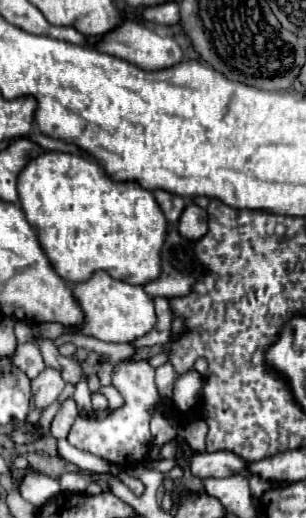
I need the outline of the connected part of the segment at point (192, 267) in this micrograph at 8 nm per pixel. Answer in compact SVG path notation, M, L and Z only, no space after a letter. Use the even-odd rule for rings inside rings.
M171 230L161 250L163 270L161 276L145 284L145 292L151 298L183 298L191 292L193 284L203 276L203 264L195 258L189 240L181 238L177 230Z

